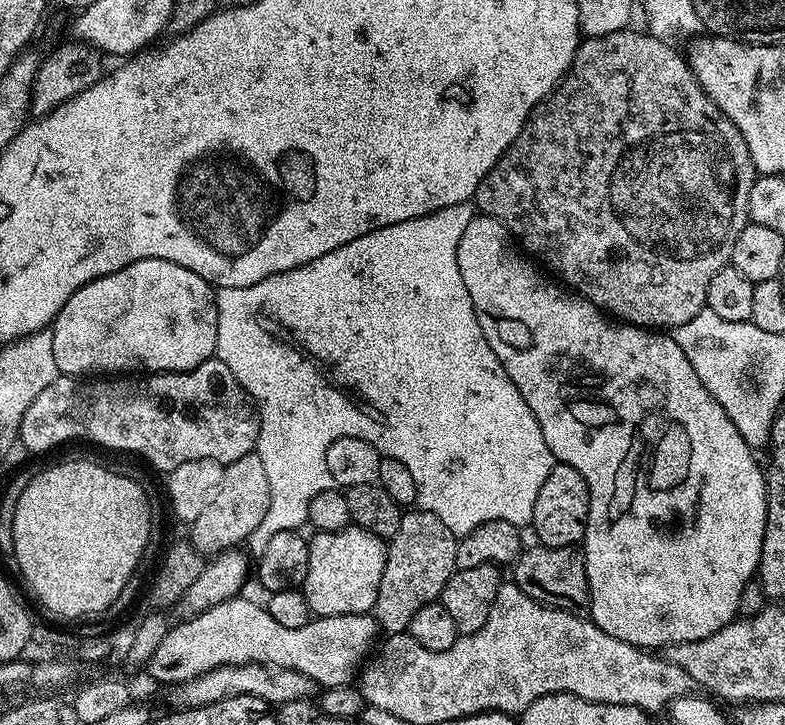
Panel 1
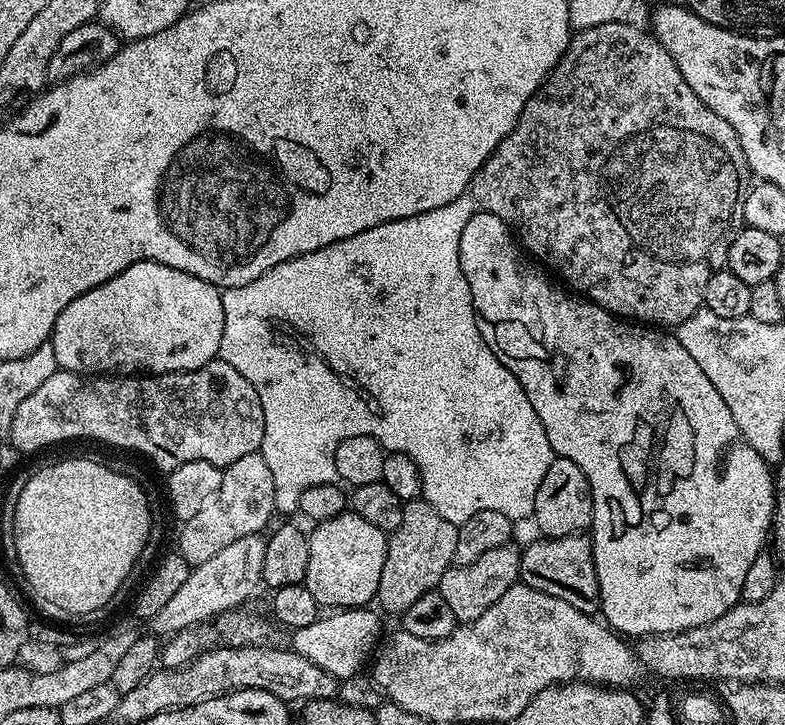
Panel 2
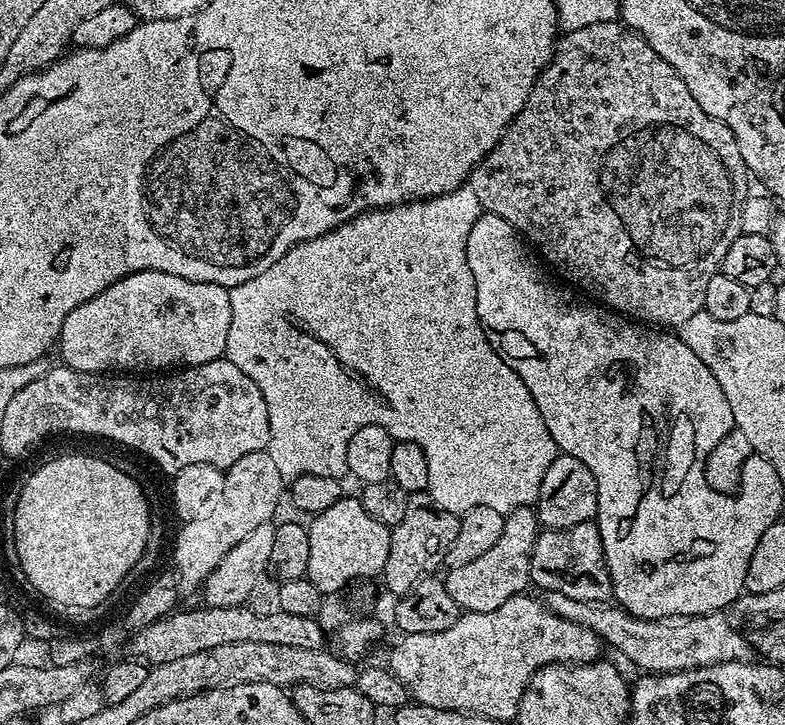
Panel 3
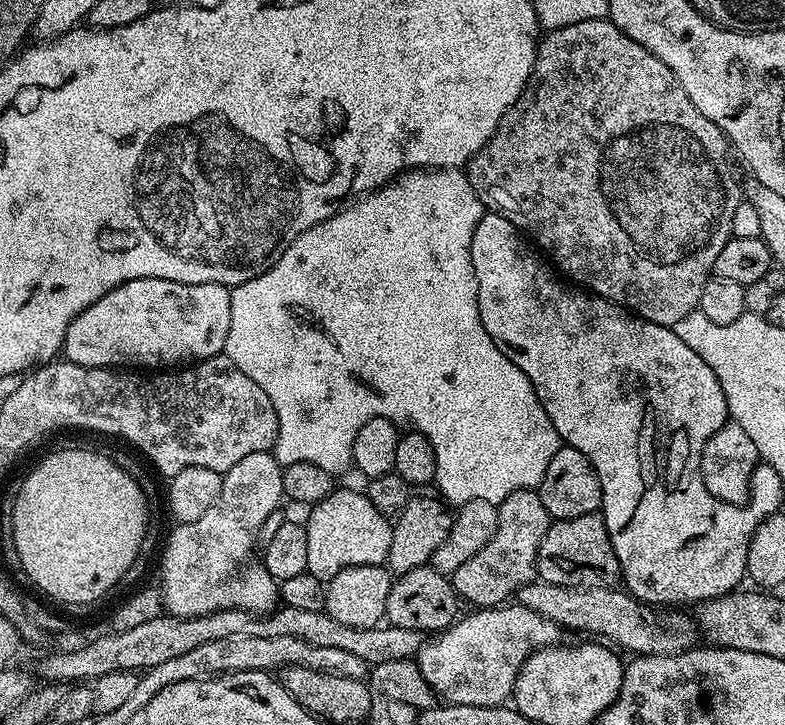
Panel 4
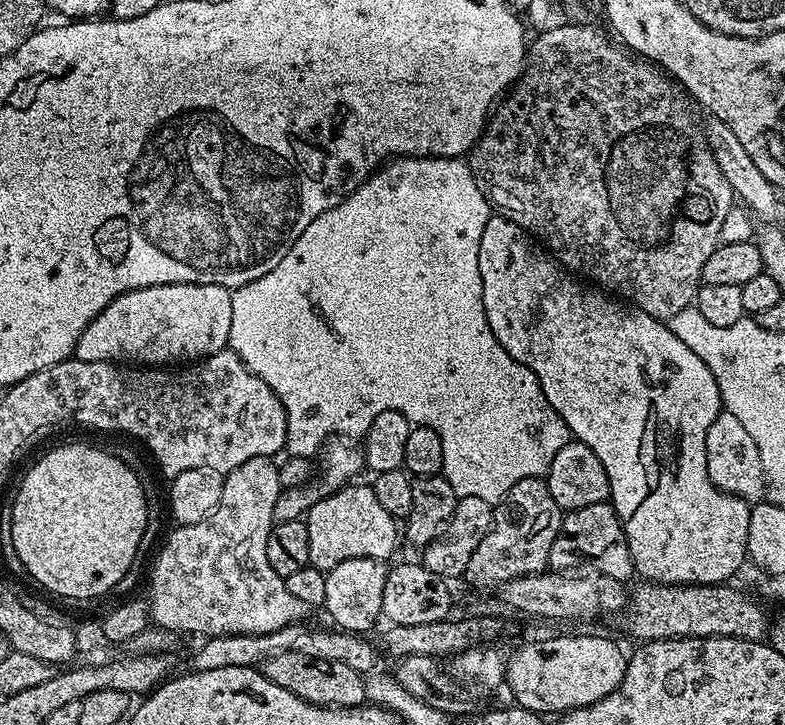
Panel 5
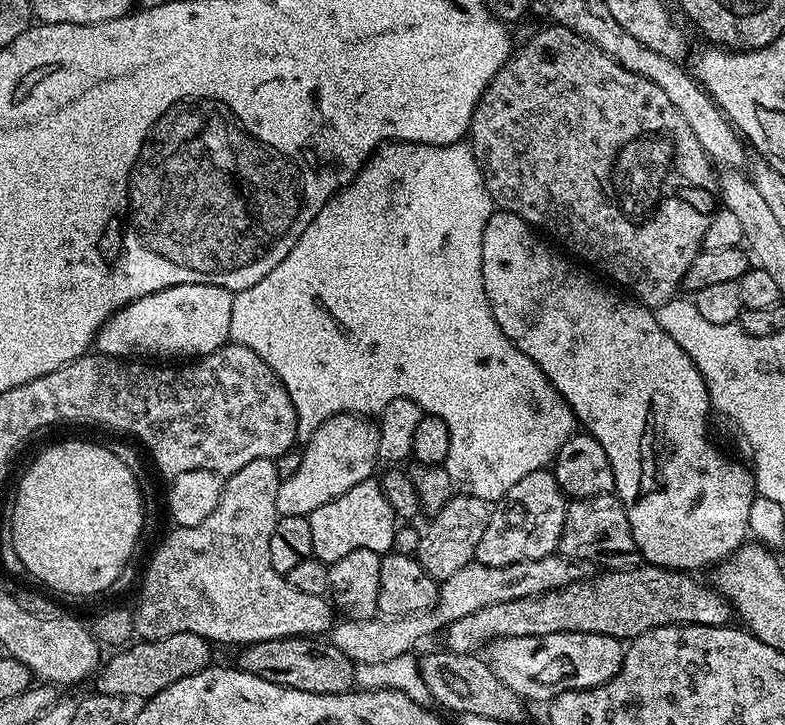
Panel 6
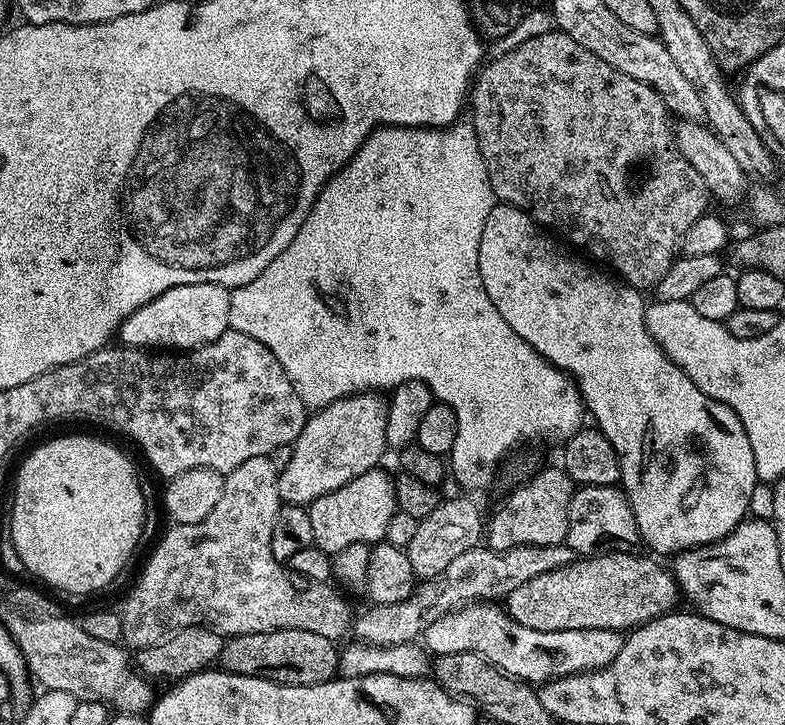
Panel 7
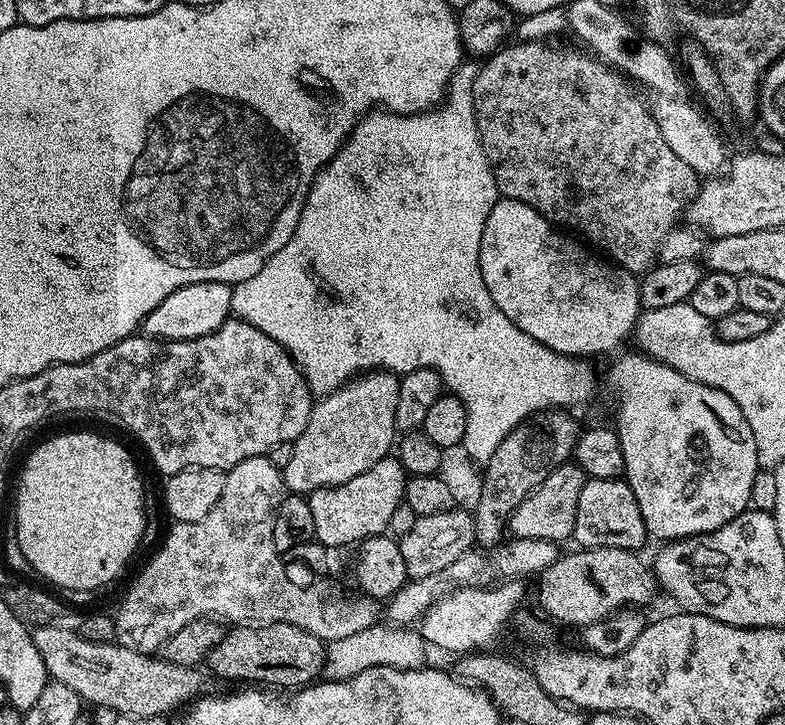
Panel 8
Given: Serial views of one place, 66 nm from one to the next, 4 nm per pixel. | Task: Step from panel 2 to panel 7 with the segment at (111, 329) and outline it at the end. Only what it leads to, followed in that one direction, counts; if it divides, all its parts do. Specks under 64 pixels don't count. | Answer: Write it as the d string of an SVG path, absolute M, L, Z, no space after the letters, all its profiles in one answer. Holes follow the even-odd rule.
M183 284L174 286L158 298L146 302L134 314L127 316L118 333L121 345L141 350L191 350L214 342L229 331L229 289L220 284Z

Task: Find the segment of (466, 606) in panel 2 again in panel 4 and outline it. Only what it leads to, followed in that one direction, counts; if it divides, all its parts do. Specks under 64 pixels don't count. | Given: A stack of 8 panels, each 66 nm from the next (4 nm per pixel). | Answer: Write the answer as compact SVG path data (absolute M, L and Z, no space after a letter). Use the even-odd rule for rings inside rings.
M523 488L511 492L498 506L498 530L494 530L494 538L490 538L470 562L462 562L458 570L450 573L457 597L465 605L472 604L468 606L477 609L494 608L515 597L522 586L537 579L538 546L542 546L542 538L546 538L549 523L550 517L546 506L542 506L539 491Z

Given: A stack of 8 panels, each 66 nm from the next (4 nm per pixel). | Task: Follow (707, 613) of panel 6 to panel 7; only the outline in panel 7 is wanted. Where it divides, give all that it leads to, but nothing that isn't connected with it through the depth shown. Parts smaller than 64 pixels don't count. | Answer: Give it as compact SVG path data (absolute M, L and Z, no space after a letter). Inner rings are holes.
M611 552L609 556L589 556L577 559L571 564L540 574L523 586L518 586L506 597L508 617L516 620L530 630L549 632L550 630L614 630L621 634L668 615L679 604L681 592L676 578L671 571L653 557L646 558L644 554L635 552Z

